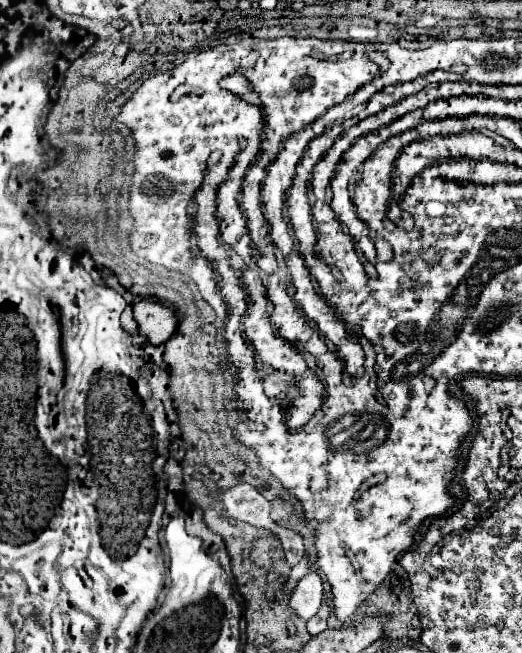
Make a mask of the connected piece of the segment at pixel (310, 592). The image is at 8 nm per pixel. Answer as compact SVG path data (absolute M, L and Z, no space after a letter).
M310 571L296 583L290 595L290 609L300 619L308 621L318 613L320 603L322 603L322 579L318 573Z

